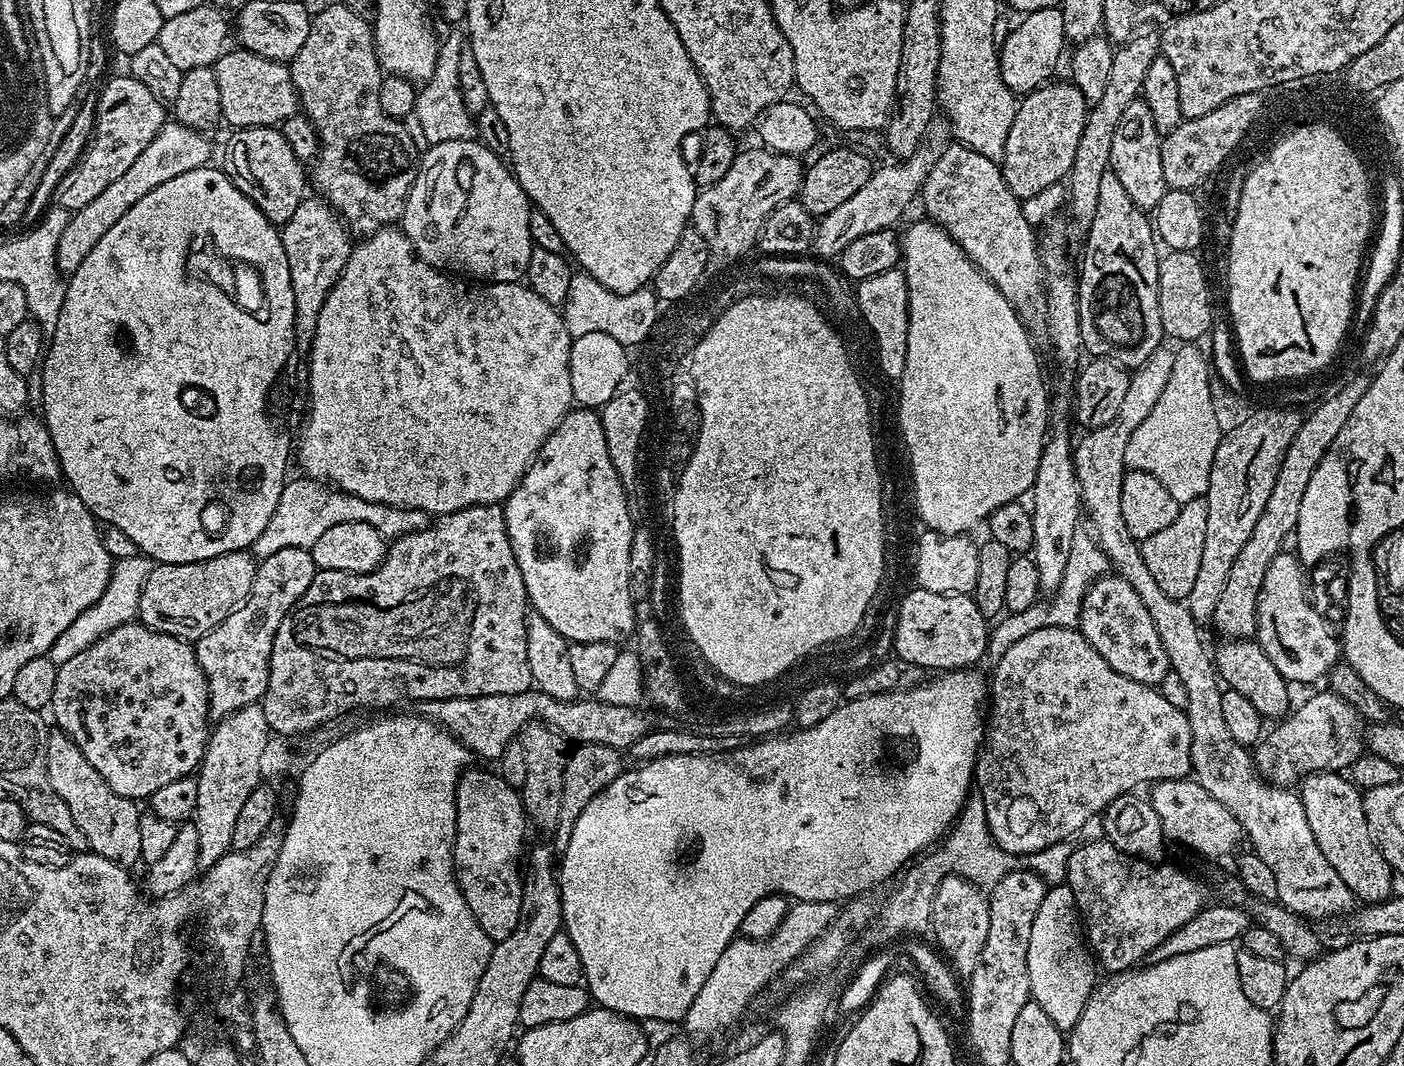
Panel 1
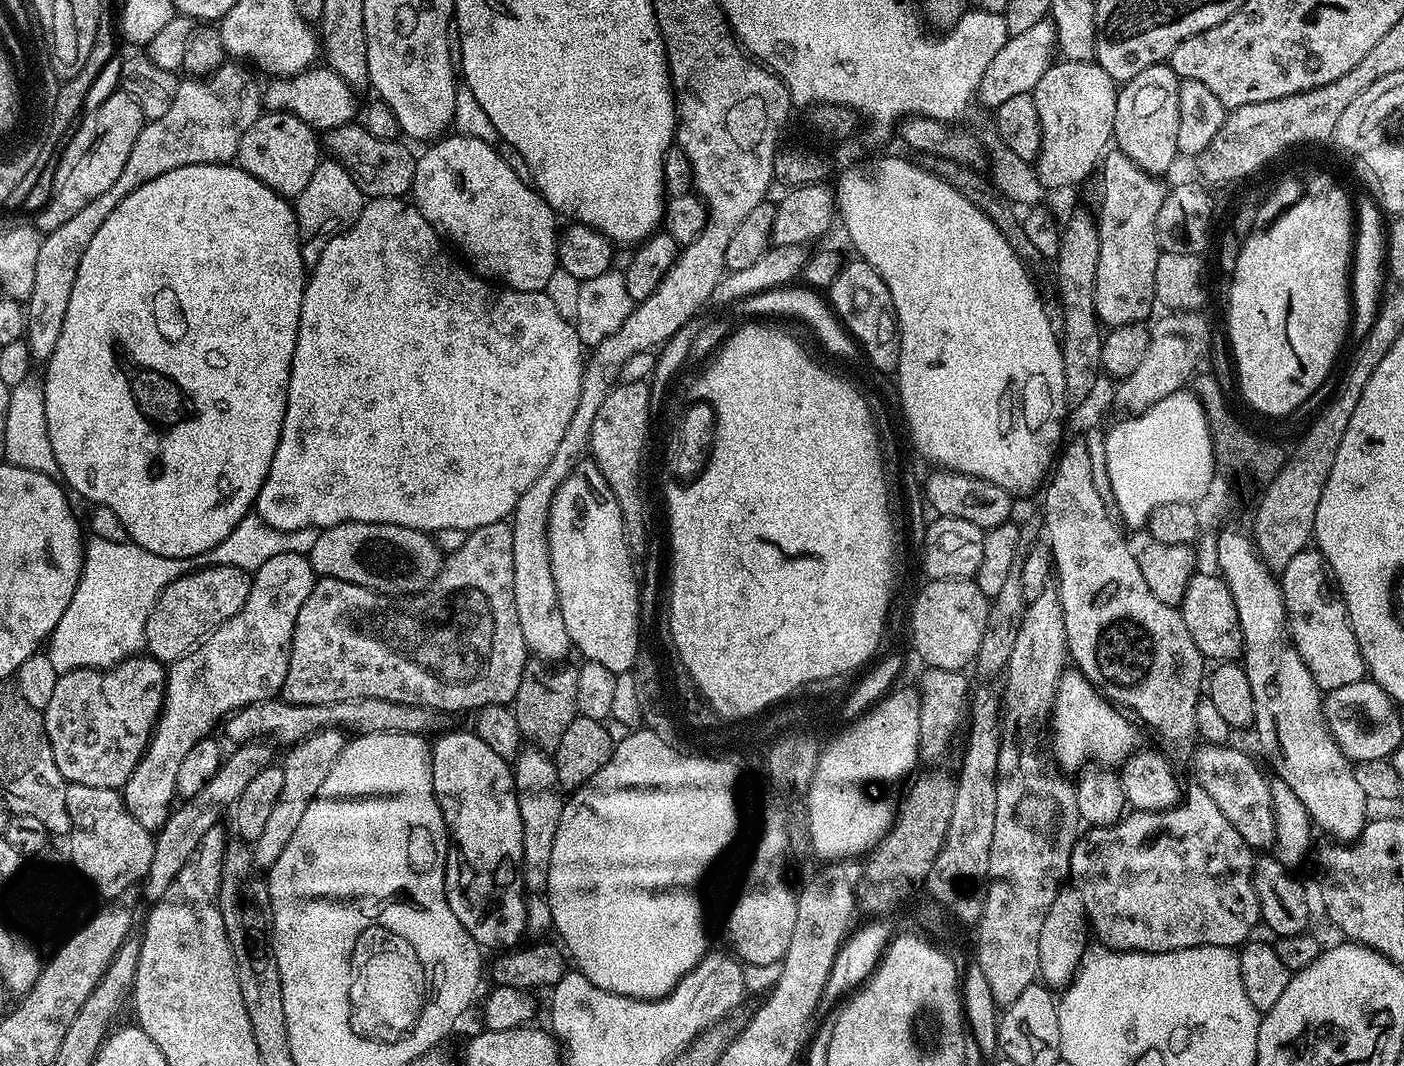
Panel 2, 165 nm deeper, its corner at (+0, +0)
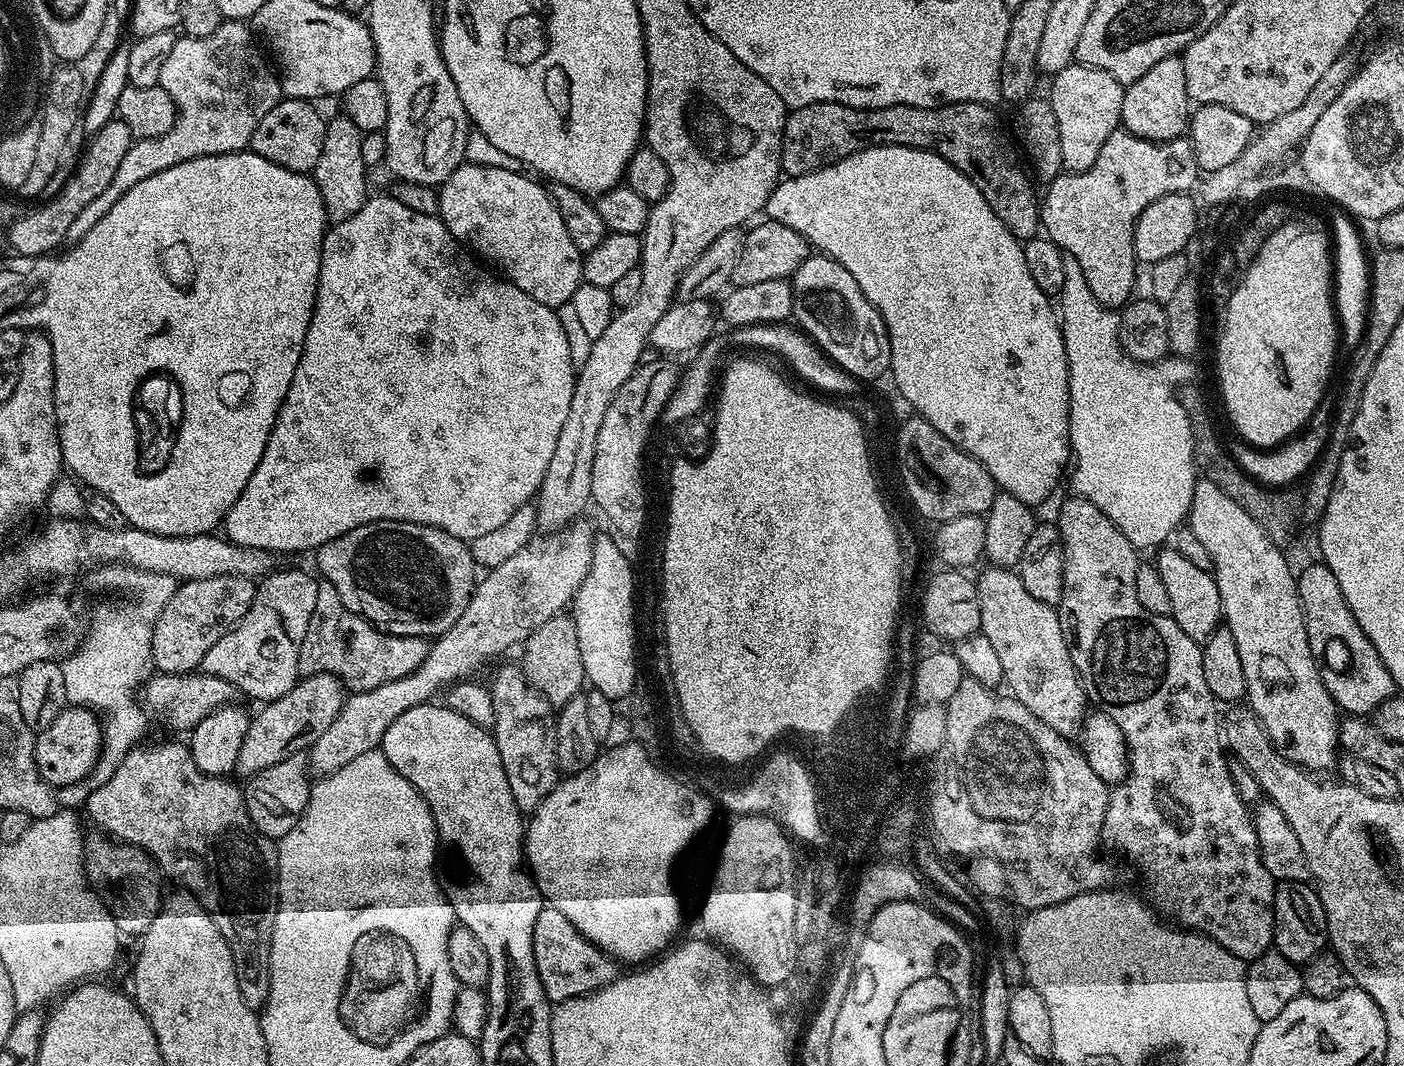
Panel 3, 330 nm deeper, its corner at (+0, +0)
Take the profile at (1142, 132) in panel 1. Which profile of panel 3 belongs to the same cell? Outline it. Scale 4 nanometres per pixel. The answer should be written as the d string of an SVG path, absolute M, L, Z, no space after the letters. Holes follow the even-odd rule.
M1180 56L1162 58L1162 62L1150 66L1138 82L1127 85L1122 98L1120 123L1123 131L1133 132L1147 140L1179 140L1187 133L1190 119L1190 101L1186 94L1186 70Z

